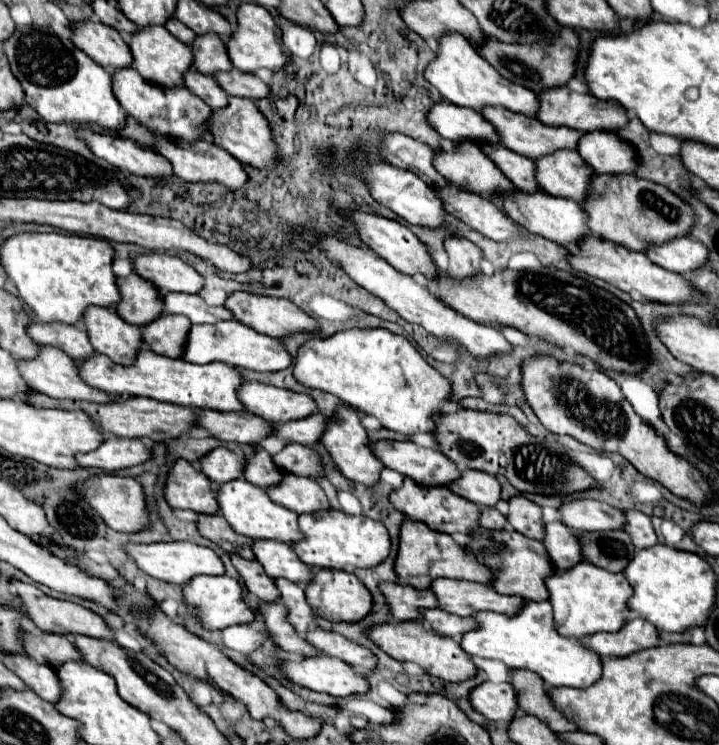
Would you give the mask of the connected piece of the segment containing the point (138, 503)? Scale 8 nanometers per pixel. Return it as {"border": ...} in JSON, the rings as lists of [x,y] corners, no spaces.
{"border":[[[99,474],[85,480],[85,488],[81,490],[87,504],[99,512],[105,524],[109,524],[117,532],[141,532],[149,526],[147,516],[147,504],[145,504],[145,492],[141,484],[135,478],[125,478],[117,474]]]}

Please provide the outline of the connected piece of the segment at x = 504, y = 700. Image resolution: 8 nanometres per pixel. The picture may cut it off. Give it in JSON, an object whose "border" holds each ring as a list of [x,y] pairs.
{"border":[[[483,682],[471,692],[471,706],[493,722],[511,722],[519,712],[517,694],[511,684]]]}

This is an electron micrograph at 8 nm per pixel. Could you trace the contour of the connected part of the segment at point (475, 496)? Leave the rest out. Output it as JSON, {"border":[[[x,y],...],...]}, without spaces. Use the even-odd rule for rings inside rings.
{"border":[[[467,470],[461,474],[457,482],[449,486],[455,494],[467,498],[469,502],[475,502],[477,506],[497,506],[501,500],[501,484],[497,482],[495,476],[485,474],[485,472],[473,472]]]}

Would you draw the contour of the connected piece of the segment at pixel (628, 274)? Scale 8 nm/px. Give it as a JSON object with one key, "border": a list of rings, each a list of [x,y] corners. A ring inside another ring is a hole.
{"border":[[[589,236],[589,238],[585,238],[585,242],[581,242],[581,248],[569,248],[567,262],[571,264],[573,270],[589,274],[599,280],[605,280],[605,282],[617,286],[619,290],[631,294],[633,298],[645,298],[645,300],[653,300],[653,302],[685,302],[695,296],[703,298],[703,294],[693,290],[681,274],[659,268],[645,254],[625,250],[625,246],[617,246],[615,242],[605,242],[603,238]]]}

